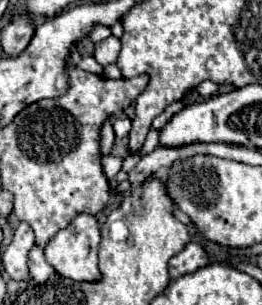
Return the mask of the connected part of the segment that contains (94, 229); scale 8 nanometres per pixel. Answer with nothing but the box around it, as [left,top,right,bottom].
[44,215,102,281]

